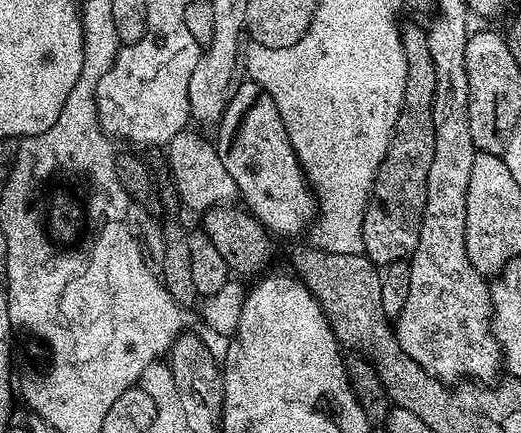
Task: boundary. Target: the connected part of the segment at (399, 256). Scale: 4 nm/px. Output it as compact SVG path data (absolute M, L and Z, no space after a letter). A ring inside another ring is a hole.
M411 24L402 29L403 49L407 63L405 98L397 118L389 150L375 175L371 199L367 201L363 219L363 251L376 266L386 266L414 256L425 210L429 166L433 166L433 94L437 74L429 54L427 34L422 27Z

